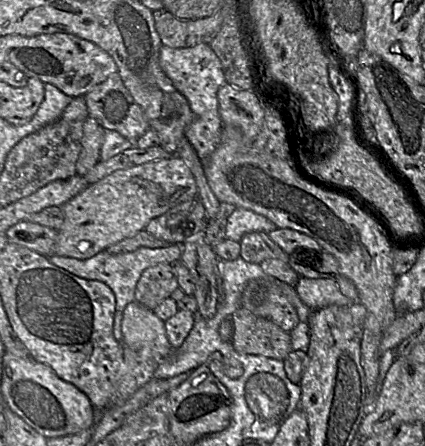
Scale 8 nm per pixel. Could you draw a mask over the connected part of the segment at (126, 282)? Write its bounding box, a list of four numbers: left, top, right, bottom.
[49,244,182,321]

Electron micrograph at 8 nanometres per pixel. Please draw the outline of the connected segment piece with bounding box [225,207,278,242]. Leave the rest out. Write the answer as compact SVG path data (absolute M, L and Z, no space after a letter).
M236 207L226 222L226 238L239 242L249 232L269 232L278 228L268 218L251 210Z

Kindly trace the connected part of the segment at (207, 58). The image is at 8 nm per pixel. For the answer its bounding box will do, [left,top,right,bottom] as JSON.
[159,43,227,163]

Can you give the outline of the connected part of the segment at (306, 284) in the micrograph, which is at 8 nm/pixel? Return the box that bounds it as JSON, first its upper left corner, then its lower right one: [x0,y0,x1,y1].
[295,277,359,310]

